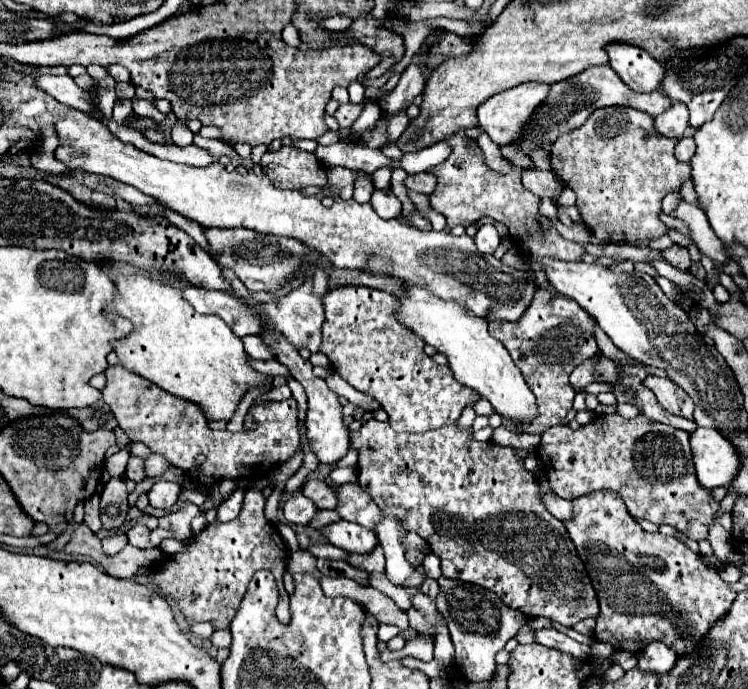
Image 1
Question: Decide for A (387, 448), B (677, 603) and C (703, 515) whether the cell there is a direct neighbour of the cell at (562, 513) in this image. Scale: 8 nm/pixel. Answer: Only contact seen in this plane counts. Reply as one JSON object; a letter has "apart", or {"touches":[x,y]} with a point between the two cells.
{"A":{"touches":[547,509]},"B":{"touches":[572,512]},"C":{"touches":[560,496]}}

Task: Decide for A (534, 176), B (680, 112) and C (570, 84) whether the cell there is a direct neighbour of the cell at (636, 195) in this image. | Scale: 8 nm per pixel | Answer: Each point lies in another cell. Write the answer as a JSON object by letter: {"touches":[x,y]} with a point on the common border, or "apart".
{"A":{"touches":[558,177]},"B":{"touches":[661,133]},"C":{"touches":[601,108]}}

